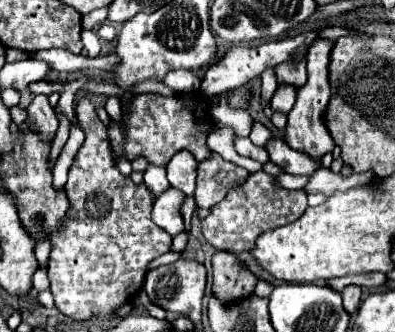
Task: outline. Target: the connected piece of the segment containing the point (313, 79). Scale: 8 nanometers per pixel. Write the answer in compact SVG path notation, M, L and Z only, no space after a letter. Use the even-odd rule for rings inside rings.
M317 39L317 43L313 43L313 47L309 47L309 51L307 51L309 79L299 89L297 103L291 109L291 113L287 115L287 127L285 127L287 145L297 149L297 151L303 151L307 155L313 155L315 159L323 157L325 153L333 151L333 147L335 147L333 137L329 135L329 129L325 127L325 107L327 107L327 103L331 99L331 83L329 83L331 49L333 49L333 41L331 39Z

